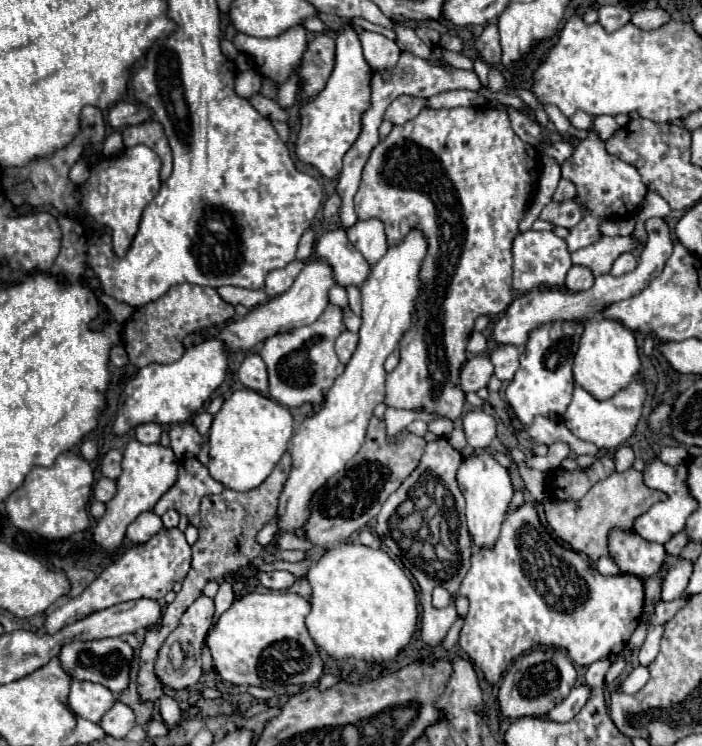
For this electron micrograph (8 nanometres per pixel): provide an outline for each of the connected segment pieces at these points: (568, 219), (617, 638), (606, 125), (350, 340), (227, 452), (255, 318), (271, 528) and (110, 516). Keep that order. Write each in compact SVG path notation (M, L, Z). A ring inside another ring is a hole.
M570 199L570 201L566 201L566 203L554 203L554 201L548 203L548 205L542 209L540 219L550 221L550 223L554 223L554 225L562 225L562 227L566 227L566 229L572 229L572 227L576 227L576 225L584 219L584 215L588 215L586 207L582 207L582 205L578 205L574 199Z
M524 503L514 513L508 513L494 547L482 547L472 555L472 567L462 581L458 595L468 597L470 601L470 611L460 631L460 647L470 655L490 685L502 677L512 659L536 645L564 647L570 659L582 667L620 653L636 631L644 607L644 583L638 577L600 575L586 557L560 547L546 533L532 503Z
M598 115L598 117L594 117L594 123L592 123L592 131L600 137L600 139L608 139L612 133L616 133L620 127L618 127L618 123L614 121L614 117L610 117L610 115Z
M344 331L338 341L336 341L336 353L338 353L338 359L346 365L352 357L352 353L356 351L356 345L358 345L358 335L352 333L352 331Z
M252 389L234 391L232 397L224 401L222 409L214 417L208 433L210 445L208 471L216 481L220 481L224 487L232 491L250 491L264 483L264 479L282 459L282 455L288 449L292 433L294 419L284 405Z
M312 259L310 263L306 263L306 267L302 269L302 273L296 277L294 285L286 293L270 299L268 303L264 303L256 309L250 309L242 321L234 321L234 323L226 325L226 329L220 331L220 335L216 335L216 337L222 339L228 345L228 349L242 349L244 351L244 349L250 349L256 343L268 339L270 335L286 333L294 327L310 325L328 307L328 291L332 285L334 285L332 267L322 259Z
M274 517L274 519L272 519L272 521L258 533L258 537L256 537L258 543L260 543L262 547L266 547L266 545L272 541L272 537L274 537L276 531L278 531L278 527L276 527L276 517Z
M132 439L124 451L122 459L122 475L116 479L118 491L114 499L106 503L106 513L98 521L94 529L94 541L102 545L102 549L114 551L120 547L126 527L144 511L150 511L156 501L174 485L174 479L178 479L178 459L170 447L162 447L160 443L144 445L138 443L138 439Z

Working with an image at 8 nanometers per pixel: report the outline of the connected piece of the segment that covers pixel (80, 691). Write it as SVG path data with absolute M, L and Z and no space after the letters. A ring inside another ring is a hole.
M72 679L68 703L78 717L84 717L92 723L100 723L102 715L106 715L106 711L110 711L110 707L116 703L116 697L110 689L102 685Z

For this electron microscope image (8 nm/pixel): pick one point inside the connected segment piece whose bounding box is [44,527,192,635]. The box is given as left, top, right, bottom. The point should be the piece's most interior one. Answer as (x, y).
(150, 569)

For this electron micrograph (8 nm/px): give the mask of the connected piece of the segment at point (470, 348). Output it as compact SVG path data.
M473 331L468 341L467 351L471 354L480 354L484 352L486 348L487 348L486 337L481 333Z

